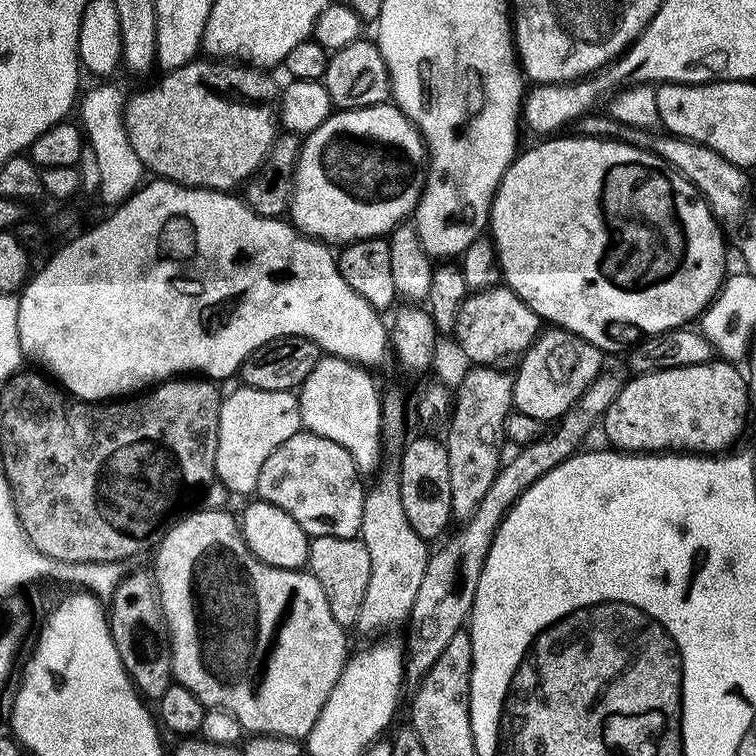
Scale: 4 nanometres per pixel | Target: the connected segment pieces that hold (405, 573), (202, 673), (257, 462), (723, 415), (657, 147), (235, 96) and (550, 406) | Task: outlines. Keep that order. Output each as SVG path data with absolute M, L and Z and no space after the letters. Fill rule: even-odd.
M399 475L386 477L377 492L365 493L359 539L366 542L370 554L370 586L366 586L366 598L362 598L362 610L354 628L364 636L372 636L399 624L401 627L407 621L414 598L418 598L418 586L422 586L430 555L429 541L414 534L414 526L410 526L406 510L402 510Z
M204 508L201 512L189 511L179 517L168 529L168 533L160 539L155 549L156 568L154 579L156 593L160 595L160 605L164 621L168 623L168 636L172 639L172 674L175 683L186 686L204 704L205 709L221 708L232 712L238 718L241 729L248 734L267 734L285 736L297 742L303 741L314 730L314 722L318 722L318 714L322 714L322 706L326 706L326 698L330 698L330 690L338 682L345 664L348 662L348 636L345 625L334 622L334 614L330 614L330 602L326 602L326 594L322 586L318 586L318 578L314 578L307 570L295 568L275 568L263 564L246 546L244 536L240 533L237 517L223 512L220 508Z
M238 386L220 403L218 454L215 455L217 481L236 494L255 493L263 463L302 427L299 397L293 391Z
M723 358L702 366L678 366L678 370L658 370L633 375L604 411L602 425L613 449L629 454L720 454L727 444L744 432L748 424L748 382L735 363Z
M659 134L650 144L651 151L676 171L681 172L689 182L699 190L700 195L712 210L717 221L725 225L732 224L744 216L748 208L748 175L745 169L734 166L734 162L726 162L722 154L710 150L693 140L671 134ZM725 220L725 221L724 221Z
M197 58L190 63L183 64L181 67L169 69L164 78L158 81L152 88L142 92L135 91L123 105L123 120L127 132L130 146L144 168L153 175L174 181L176 184L186 185L189 188L208 188L212 191L233 191L234 187L247 183L263 167L264 160L268 156L273 142L278 135L278 118L275 114L273 104L277 101L280 93L280 86L277 86L275 80L263 69L258 69L242 62L233 62L230 60L219 60L216 58Z
M548 326L519 357L512 381L512 403L515 411L545 422L556 422L577 407L580 395L602 370L602 353L580 336L564 328Z

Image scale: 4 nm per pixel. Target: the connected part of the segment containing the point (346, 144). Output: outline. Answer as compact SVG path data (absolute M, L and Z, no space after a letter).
M385 102L382 104L375 104L374 106L366 106L365 108L345 108L343 110L333 111L333 114L330 118L326 118L326 122L322 122L322 126L318 126L318 130L314 130L313 132L307 133L303 137L301 146L300 146L300 157L298 158L298 162L296 163L296 176L292 180L292 203L290 205L290 220L291 223L295 224L296 228L303 232L304 235L313 237L321 242L327 242L332 246L343 246L345 244L351 244L353 240L371 240L373 238L384 238L391 233L392 229L396 227L398 224L403 224L405 221L409 219L415 213L416 203L420 201L420 193L422 191L421 181L418 179L416 181L416 168L423 169L426 164L426 145L424 143L424 137L420 135L420 131L418 131L415 126L408 119L404 117L403 112L400 111L399 108L396 107L395 103Z

